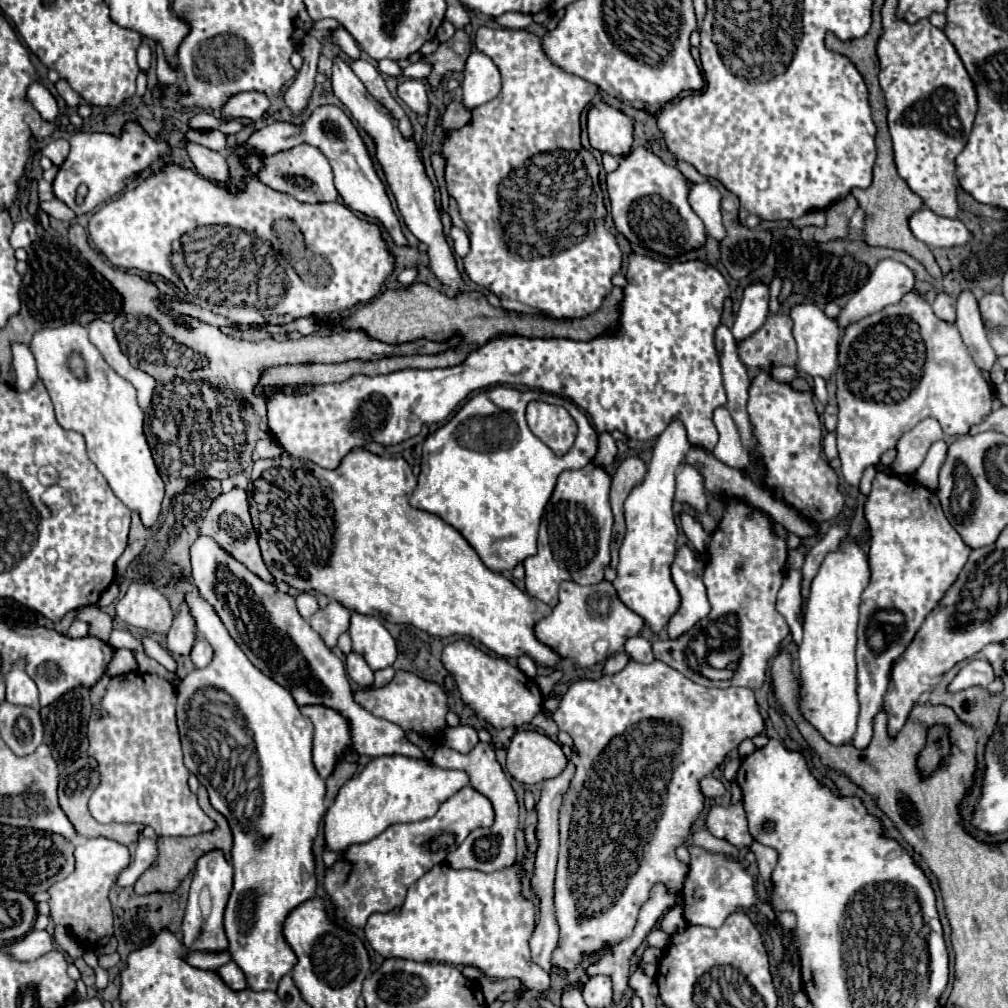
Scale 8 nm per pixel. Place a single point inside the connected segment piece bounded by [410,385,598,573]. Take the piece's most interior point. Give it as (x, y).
(484, 473)

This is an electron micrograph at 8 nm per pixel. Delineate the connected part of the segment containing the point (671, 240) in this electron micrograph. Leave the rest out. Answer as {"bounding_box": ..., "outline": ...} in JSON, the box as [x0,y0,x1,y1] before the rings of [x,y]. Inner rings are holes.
{"bounding_box":[606,147,706,259],"outline":[[[638,147],[620,161],[620,167],[606,177],[616,229],[632,243],[668,259],[700,249],[706,243],[706,227],[692,211],[688,193],[692,183],[652,151]]]}

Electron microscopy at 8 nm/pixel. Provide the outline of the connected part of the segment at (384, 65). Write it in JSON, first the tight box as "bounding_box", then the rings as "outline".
{"bounding_box":[380,59,402,77],"outline":[[[382,59],[380,61],[380,71],[386,73],[386,75],[392,75],[392,77],[400,77],[402,75],[402,67],[396,61],[390,61],[390,59]]]}

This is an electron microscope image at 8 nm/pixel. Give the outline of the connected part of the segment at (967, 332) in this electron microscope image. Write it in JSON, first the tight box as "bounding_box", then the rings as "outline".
{"bounding_box":[956,291,996,391],"outline":[[[964,291],[958,297],[958,309],[956,309],[958,317],[956,317],[956,329],[962,335],[962,341],[966,343],[968,351],[974,357],[974,363],[978,365],[978,369],[982,371],[988,387],[994,391],[990,373],[992,367],[996,363],[996,353],[992,351],[988,339],[986,339],[986,331],[980,319],[980,311],[978,311],[978,301],[972,295],[972,291]]]}

